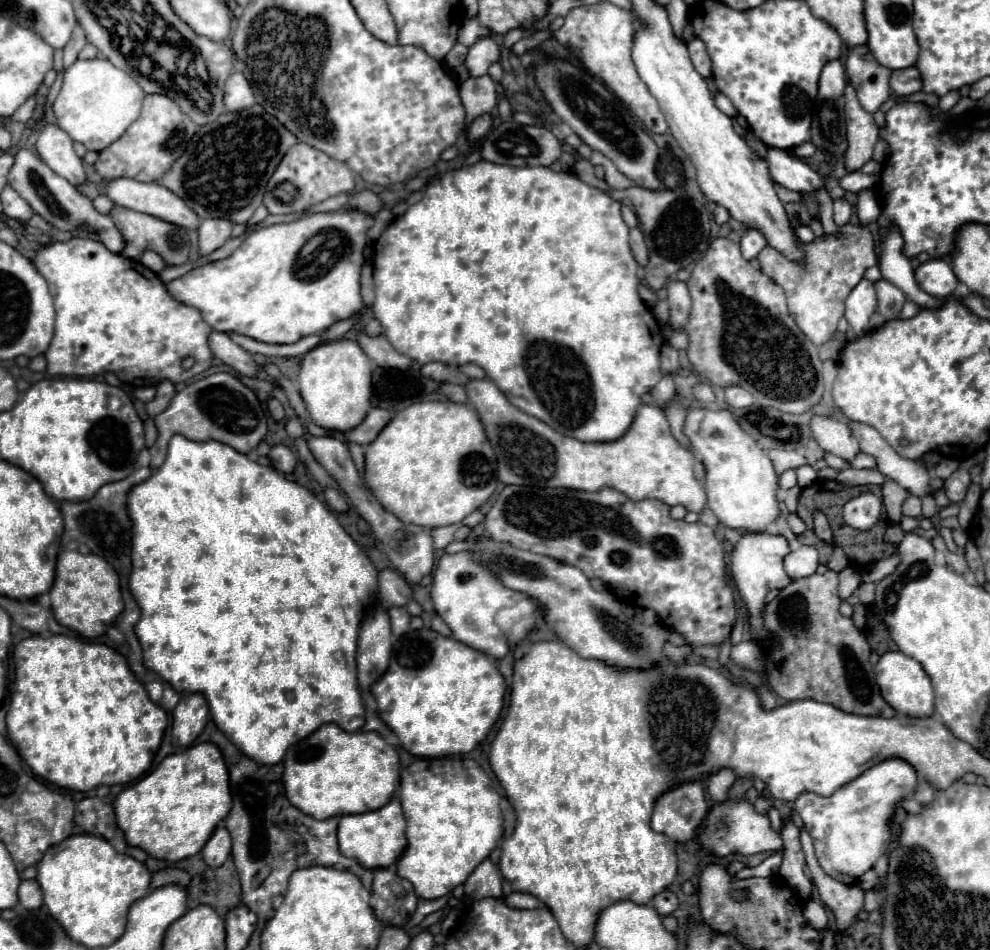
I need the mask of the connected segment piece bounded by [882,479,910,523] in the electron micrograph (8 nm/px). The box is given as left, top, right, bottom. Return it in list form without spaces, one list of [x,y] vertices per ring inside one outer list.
[[[886,479],[886,483],[882,485],[882,497],[884,497],[884,507],[886,507],[886,511],[888,511],[888,517],[892,519],[892,521],[900,521],[900,517],[902,517],[902,511],[900,511],[900,507],[902,507],[902,503],[904,503],[904,499],[908,497],[910,493],[908,493],[908,489],[904,489],[904,487],[900,487],[896,481],[892,481],[892,479]]]

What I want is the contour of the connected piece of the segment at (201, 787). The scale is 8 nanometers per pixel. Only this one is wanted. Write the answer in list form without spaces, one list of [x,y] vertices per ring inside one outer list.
[[[198,743],[182,753],[168,755],[152,773],[114,799],[116,823],[124,831],[126,843],[166,861],[180,861],[200,853],[230,807],[228,771],[214,743]]]

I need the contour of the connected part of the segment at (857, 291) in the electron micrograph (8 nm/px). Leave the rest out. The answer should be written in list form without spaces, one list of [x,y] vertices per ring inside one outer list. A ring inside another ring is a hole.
[[[862,279],[846,299],[846,319],[848,319],[846,337],[848,337],[848,341],[858,339],[860,335],[864,335],[870,329],[868,319],[874,311],[876,311],[874,283],[870,283],[868,279]]]

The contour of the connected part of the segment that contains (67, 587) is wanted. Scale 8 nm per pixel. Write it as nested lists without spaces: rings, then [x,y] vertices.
[[[64,549],[58,555],[56,577],[50,589],[50,599],[52,599],[52,611],[56,621],[88,639],[106,633],[106,627],[110,627],[124,609],[118,575],[112,569],[112,565],[108,565],[98,555],[92,553],[82,555],[80,551],[70,551],[70,549]]]

